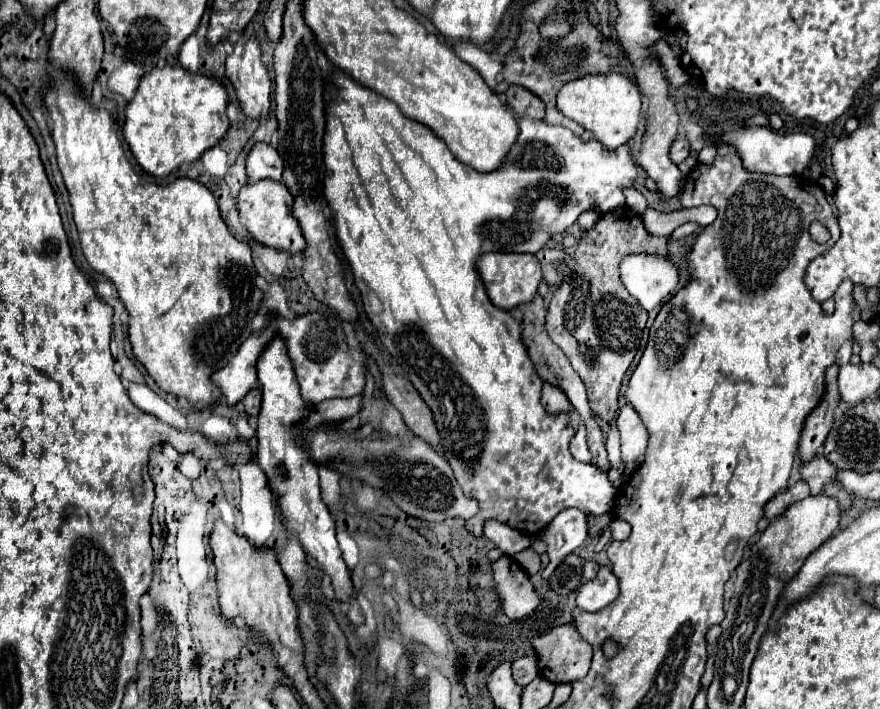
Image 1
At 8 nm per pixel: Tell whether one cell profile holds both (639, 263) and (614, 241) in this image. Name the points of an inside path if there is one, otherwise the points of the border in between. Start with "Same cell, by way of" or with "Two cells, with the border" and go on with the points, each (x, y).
Two cells, with the border (627, 288), (622, 284), (619, 275), (619, 265), (625, 255), (630, 255), (631, 253), (650, 253), (666, 256)

